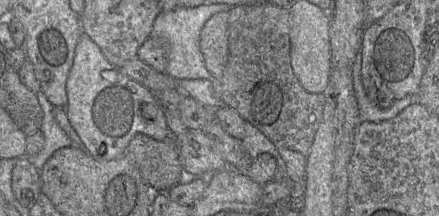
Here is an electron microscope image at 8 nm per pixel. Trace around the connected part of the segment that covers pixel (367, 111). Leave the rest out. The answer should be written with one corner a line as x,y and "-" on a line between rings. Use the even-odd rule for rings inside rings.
362,46
358,51
353,65
353,91
359,110
359,121
381,122
397,116
402,110
417,101
416,96
406,96
395,101
390,107
382,108
374,103
363,89
362,77

